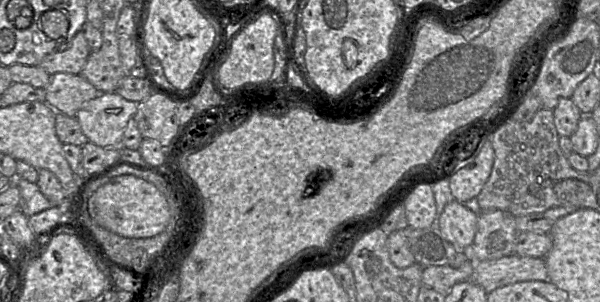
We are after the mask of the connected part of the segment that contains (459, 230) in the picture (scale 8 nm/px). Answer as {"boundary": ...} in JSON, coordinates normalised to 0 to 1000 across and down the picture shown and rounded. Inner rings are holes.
{"boundary":[[[755,662],[740,685],[730,728],[730,752],[750,805],[780,831],[790,795],[795,738],[793,705]]]}

